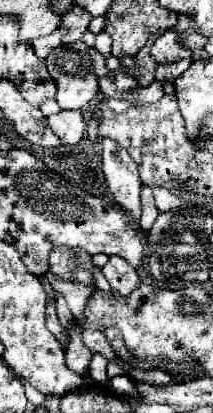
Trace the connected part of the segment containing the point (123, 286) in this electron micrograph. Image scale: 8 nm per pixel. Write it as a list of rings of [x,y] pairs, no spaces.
[[[111,256],[109,262],[101,268],[101,272],[109,280],[111,288],[121,296],[129,296],[141,282],[139,274],[129,266],[129,262],[125,262],[119,256]]]

